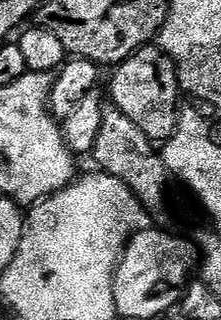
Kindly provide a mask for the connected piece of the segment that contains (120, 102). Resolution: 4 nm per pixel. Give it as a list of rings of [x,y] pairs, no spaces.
[[[145,46],[139,48],[130,58],[126,58],[122,63],[115,65],[112,76],[112,101],[111,103],[130,122],[138,125],[138,130],[142,134],[149,136],[154,142],[167,142],[176,133],[176,128],[180,124],[180,96],[182,100],[182,89],[180,87],[180,77],[176,70],[176,64],[165,54],[164,49],[159,46]]]

